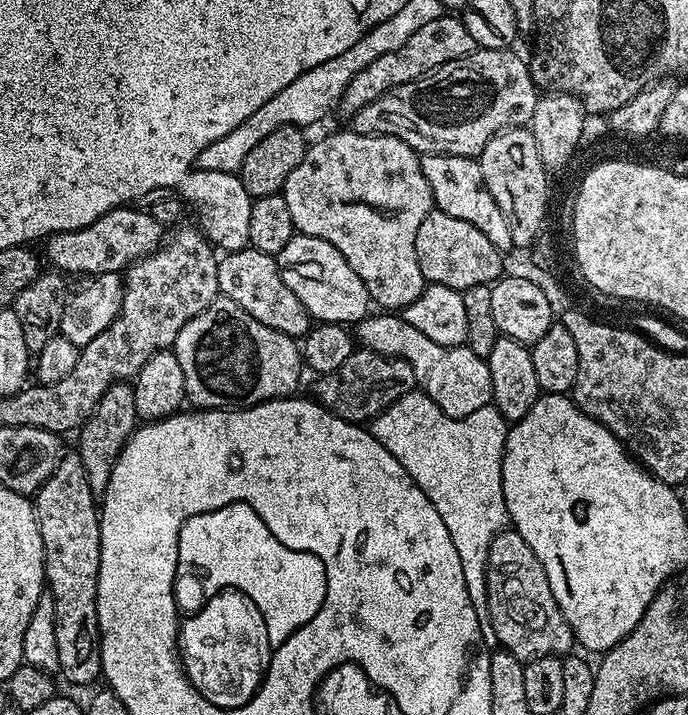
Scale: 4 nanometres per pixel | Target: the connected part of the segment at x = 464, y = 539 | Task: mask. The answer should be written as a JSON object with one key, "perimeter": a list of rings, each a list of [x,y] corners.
{"perimeter":[[[419,390],[398,398],[382,414],[370,422],[372,436],[414,478],[414,482],[430,498],[434,510],[446,522],[454,550],[462,562],[462,575],[466,577],[466,591],[474,602],[478,614],[478,630],[482,630],[484,645],[489,650],[497,647],[494,622],[490,622],[486,570],[490,544],[509,523],[506,502],[502,494],[502,458],[510,424],[504,415],[490,403],[474,414],[462,418],[447,416],[425,392]]]}

